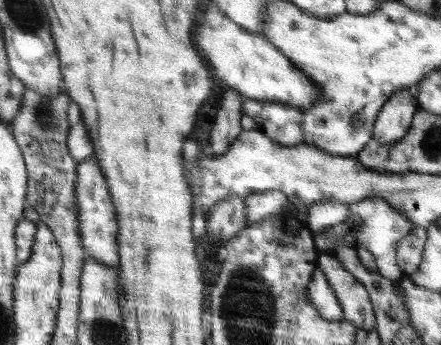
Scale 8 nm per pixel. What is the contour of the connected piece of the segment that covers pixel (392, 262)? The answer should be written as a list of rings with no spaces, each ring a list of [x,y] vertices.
[[[367,196],[367,199],[349,204],[350,215],[346,223],[349,225],[349,231],[344,236],[345,243],[349,246],[367,248],[367,251],[373,254],[378,272],[383,277],[391,280],[399,280],[403,277],[402,268],[397,267],[398,259],[395,259],[395,247],[397,241],[408,236],[415,227],[410,218],[401,210],[392,206],[385,198],[379,196]]]

